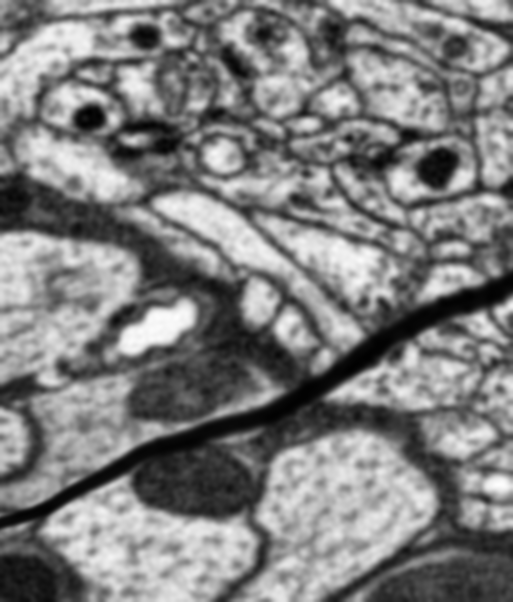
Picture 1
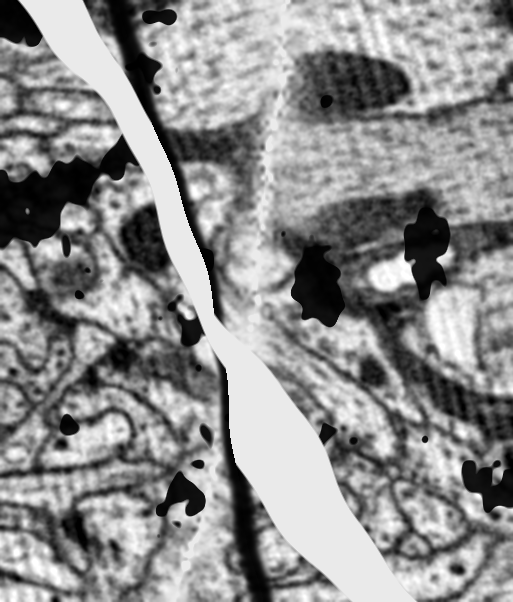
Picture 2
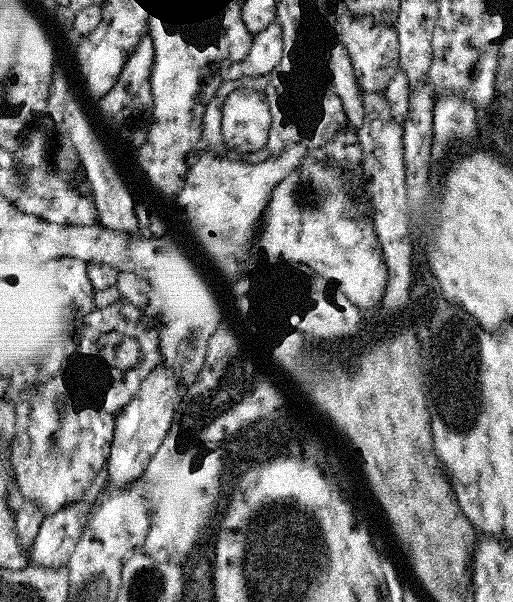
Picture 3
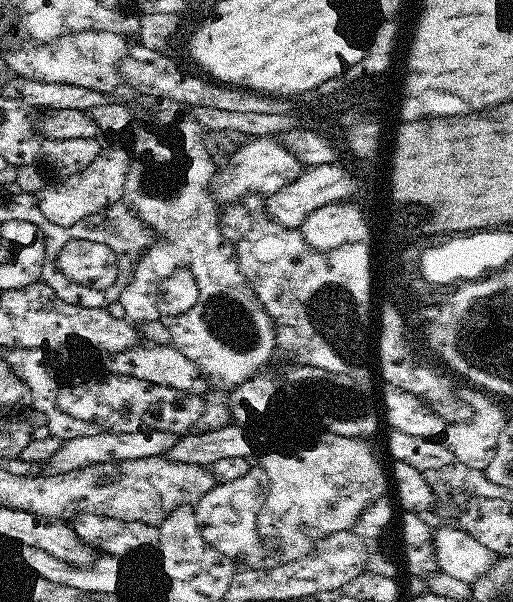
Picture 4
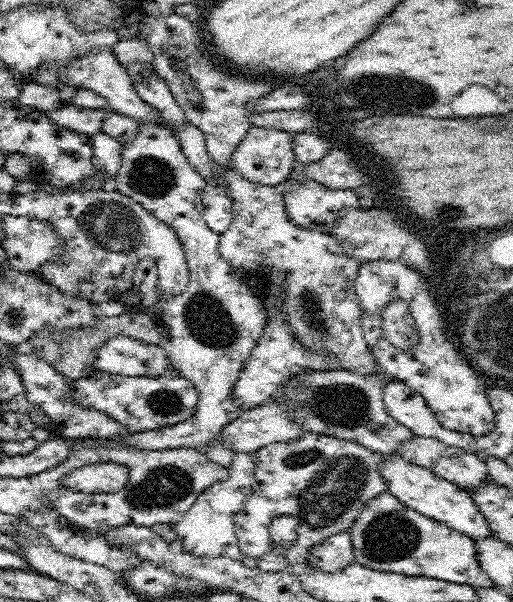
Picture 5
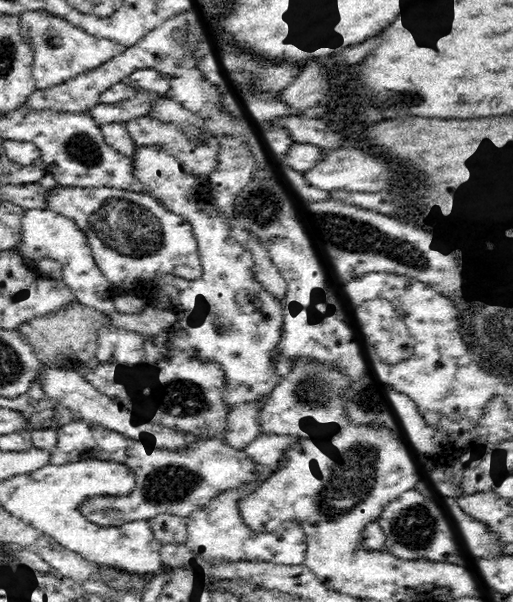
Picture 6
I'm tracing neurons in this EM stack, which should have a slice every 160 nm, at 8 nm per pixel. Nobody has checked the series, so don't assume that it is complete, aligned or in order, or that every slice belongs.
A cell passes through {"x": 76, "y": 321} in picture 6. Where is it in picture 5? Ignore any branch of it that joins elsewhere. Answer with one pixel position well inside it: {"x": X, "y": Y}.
{"x": 72, "y": 352}

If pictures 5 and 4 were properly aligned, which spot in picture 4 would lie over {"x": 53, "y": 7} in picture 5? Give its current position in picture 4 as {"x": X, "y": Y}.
{"x": 63, "y": 8}

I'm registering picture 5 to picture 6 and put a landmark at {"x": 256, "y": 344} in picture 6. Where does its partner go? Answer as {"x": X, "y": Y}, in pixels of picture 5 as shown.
{"x": 240, "y": 351}

